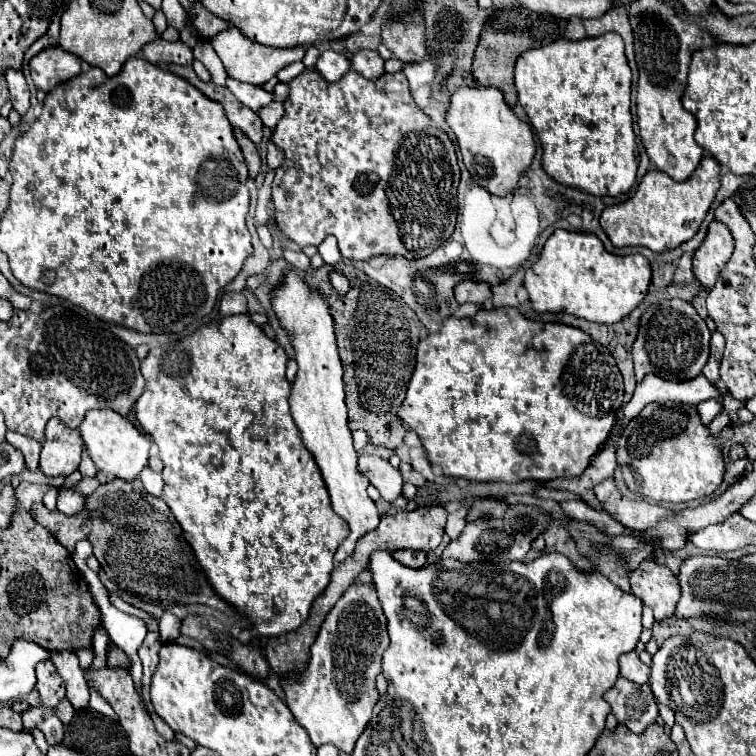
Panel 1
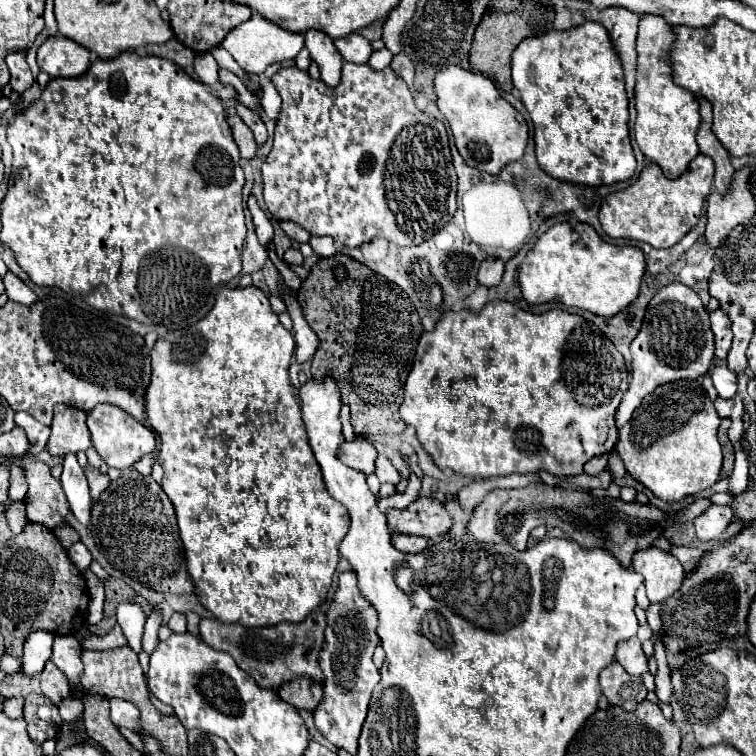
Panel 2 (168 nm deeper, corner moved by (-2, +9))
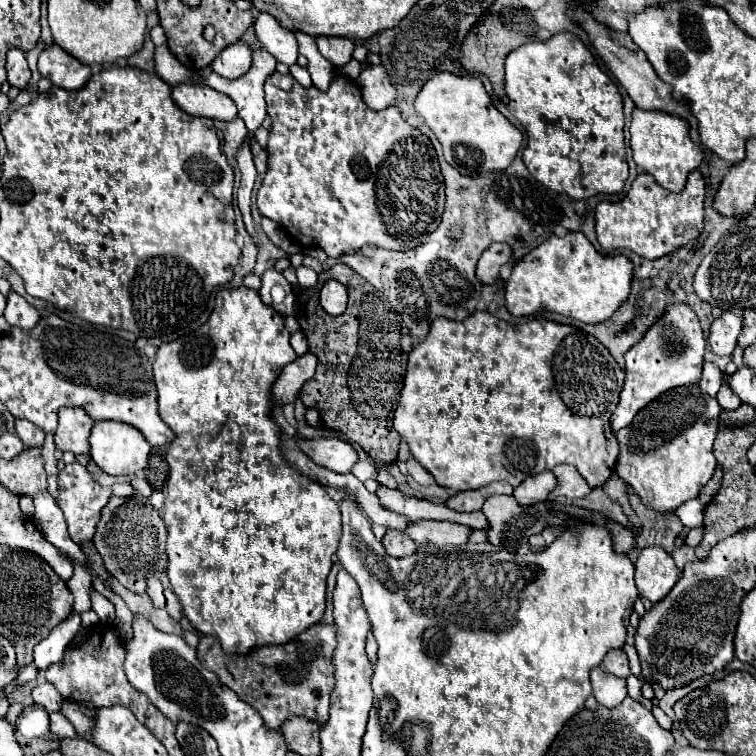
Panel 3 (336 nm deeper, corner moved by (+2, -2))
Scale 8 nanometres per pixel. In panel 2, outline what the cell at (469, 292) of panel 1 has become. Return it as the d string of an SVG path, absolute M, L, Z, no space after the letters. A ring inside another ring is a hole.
M487 257L479 267L477 281L479 285L485 285L485 287L497 287L501 281L501 275L503 275L503 261Z

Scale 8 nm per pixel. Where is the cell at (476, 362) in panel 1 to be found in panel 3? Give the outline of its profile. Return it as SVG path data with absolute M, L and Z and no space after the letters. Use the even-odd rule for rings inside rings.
M477 310L471 316L467 316L465 322L437 318L431 324L431 330L429 330L427 338L411 350L411 354L407 358L407 372L405 372L403 390L401 390L397 410L395 410L393 424L395 424L395 430L401 434L401 438L409 444L409 450L411 450L413 458L435 478L435 482L439 486L451 488L455 492L483 488L483 486L487 486L495 480L507 480L515 488L527 478L527 474L535 476L535 474L541 474L545 470L553 470L557 464L575 466L579 470L579 474L587 480L589 488L599 488L611 478L611 474L615 470L617 454L619 454L617 438L611 430L609 418L619 404L623 378L625 378L625 374L619 368L619 364L615 362L615 358L609 354L609 350L595 336L591 336L591 334L587 334L587 332L575 328L575 326L557 324L557 322L551 322L551 320L545 320L545 318L537 318L537 320L525 322L521 326L511 326L511 324L491 316L489 312L479 312Z

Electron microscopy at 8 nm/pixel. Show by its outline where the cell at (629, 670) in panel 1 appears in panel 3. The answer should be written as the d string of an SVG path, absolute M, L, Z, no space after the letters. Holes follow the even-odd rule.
M621 648L611 650L611 652L605 654L605 658L603 658L603 668L605 668L607 672L611 672L613 676L619 676L619 678L627 678L627 676L631 674L627 656L625 656L625 652L623 652Z

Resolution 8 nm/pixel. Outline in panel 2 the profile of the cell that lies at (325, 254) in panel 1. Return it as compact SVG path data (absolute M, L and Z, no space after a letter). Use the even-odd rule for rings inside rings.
M311 237L309 239L309 245L313 247L313 251L317 253L317 255L321 255L321 257L329 257L329 255L335 255L335 243L333 243L333 239L331 237Z

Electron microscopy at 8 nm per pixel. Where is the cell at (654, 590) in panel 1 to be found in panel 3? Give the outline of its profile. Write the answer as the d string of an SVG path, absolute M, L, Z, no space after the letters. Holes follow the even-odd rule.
M649 546L641 550L635 568L639 594L651 604L663 600L679 580L679 568L675 566L673 558L659 546Z

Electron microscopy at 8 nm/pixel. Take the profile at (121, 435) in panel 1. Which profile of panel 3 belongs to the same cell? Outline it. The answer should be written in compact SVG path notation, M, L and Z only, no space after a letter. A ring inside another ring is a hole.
M99 420L99 422L95 422L95 426L91 430L89 442L91 442L91 458L107 474L113 474L113 476L125 474L125 476L129 476L129 474L137 474L139 470L147 468L151 446L135 426L129 426L125 422Z

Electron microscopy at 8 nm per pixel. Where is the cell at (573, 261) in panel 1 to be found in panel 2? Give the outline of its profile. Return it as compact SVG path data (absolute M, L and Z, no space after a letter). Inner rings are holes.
M565 221L553 225L547 233L543 233L535 243L535 247L527 253L527 257L519 267L519 283L523 289L523 297L533 305L559 301L567 307L579 307L595 315L609 317L625 309L639 295L643 273L645 273L645 255L641 249L617 247L605 243L591 225L579 221Z

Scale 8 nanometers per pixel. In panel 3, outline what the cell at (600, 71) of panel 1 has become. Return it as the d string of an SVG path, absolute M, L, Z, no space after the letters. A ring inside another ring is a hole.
M561 32L551 36L545 42L529 42L521 48L513 50L505 60L505 92L509 98L509 112L521 122L521 126L527 130L527 148L523 150L523 162L531 176L539 180L545 188L551 188L559 194L567 194L573 200L585 200L595 194L617 194L623 190L627 180L627 162L625 162L625 142L623 142L623 100L619 94L619 88L615 82L597 66L595 56L585 48L585 44L573 34L573 32Z

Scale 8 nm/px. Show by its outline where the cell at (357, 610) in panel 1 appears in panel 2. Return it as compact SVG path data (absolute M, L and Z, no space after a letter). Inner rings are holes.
M345 571L339 575L339 587L327 611L325 643L319 653L319 667L323 671L323 699L313 711L315 727L335 747L357 753L357 739L367 715L371 691L379 683L379 669L373 665L375 647L381 643L377 635L377 611L363 597L357 587L357 575Z

